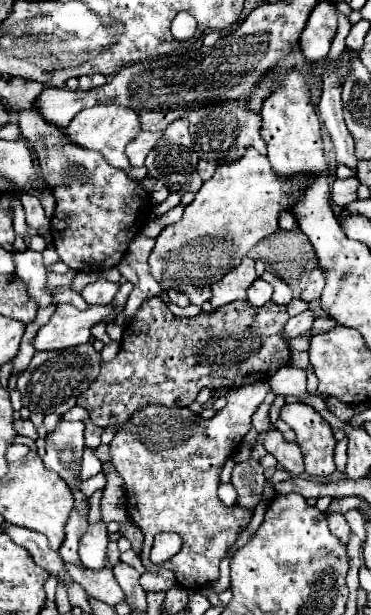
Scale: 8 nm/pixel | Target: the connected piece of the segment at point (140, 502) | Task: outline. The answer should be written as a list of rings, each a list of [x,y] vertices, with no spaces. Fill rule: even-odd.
[[[268,381],[230,389],[226,407],[212,419],[202,419],[188,407],[146,405],[116,431],[110,443],[110,461],[124,477],[128,499],[126,511],[144,535],[140,559],[148,571],[170,569],[184,589],[196,589],[218,579],[220,559],[228,553],[238,533],[252,517],[250,509],[238,505],[224,507],[218,499],[220,471],[242,437],[250,431],[250,419],[264,401],[266,391]],[[160,531],[176,531],[182,535],[182,567],[177,567],[177,554],[159,565],[150,561],[152,539]]]

